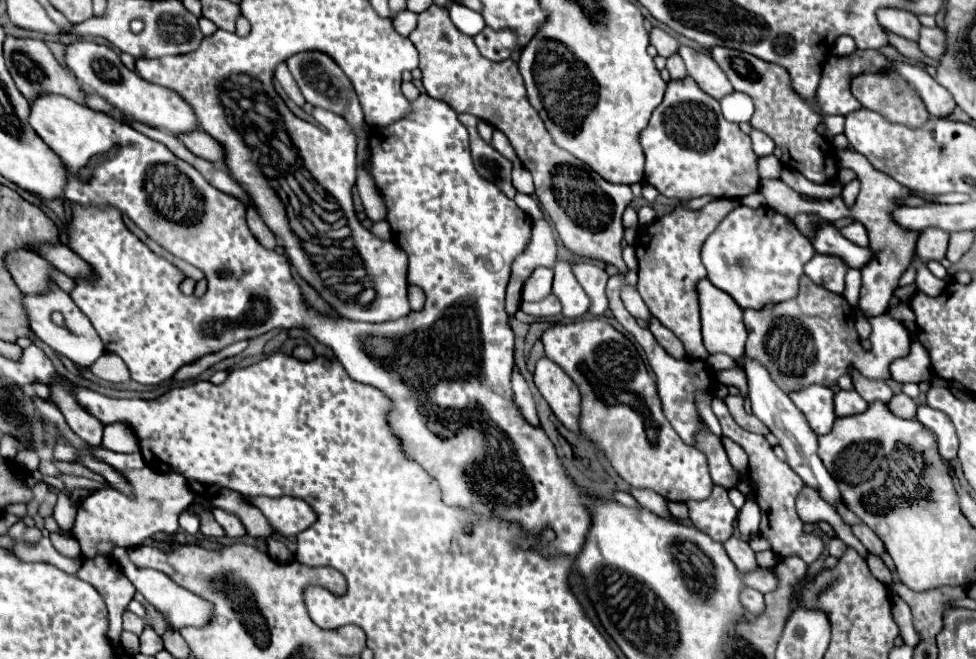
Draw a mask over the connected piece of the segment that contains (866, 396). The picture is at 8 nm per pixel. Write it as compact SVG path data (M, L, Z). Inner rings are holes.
M852 369L852 383L854 389L860 393L860 397L868 403L872 401L884 401L888 403L892 397L892 389L884 383L884 381L870 381L866 377L860 377L860 373L856 373L856 369Z

